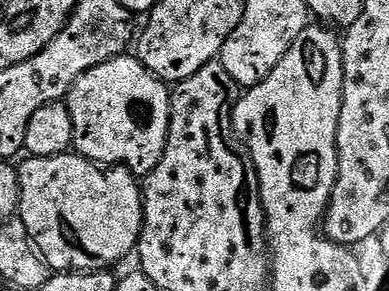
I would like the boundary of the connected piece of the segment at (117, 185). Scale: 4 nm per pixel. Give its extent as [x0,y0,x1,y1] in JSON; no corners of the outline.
[18,152,142,273]

